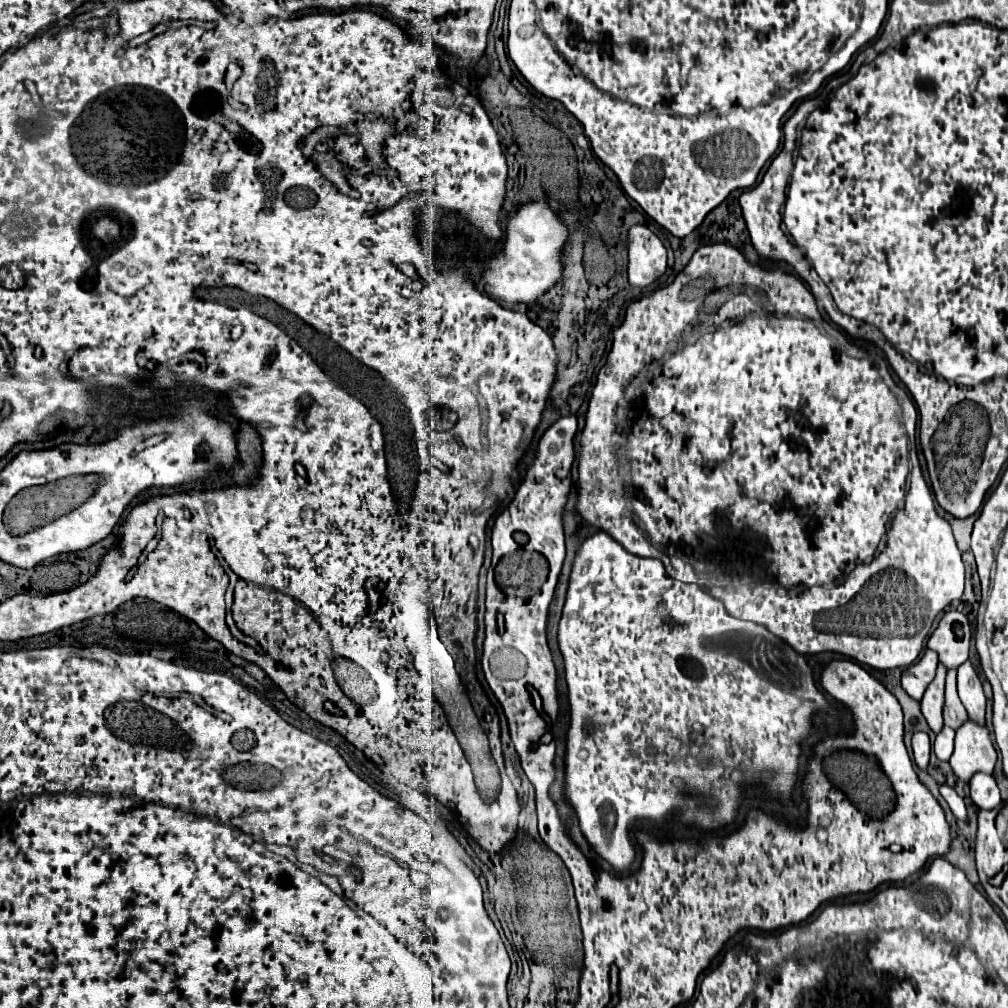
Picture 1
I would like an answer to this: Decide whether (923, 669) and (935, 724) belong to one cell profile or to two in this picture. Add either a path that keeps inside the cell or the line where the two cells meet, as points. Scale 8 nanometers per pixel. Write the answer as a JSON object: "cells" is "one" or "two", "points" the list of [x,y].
{"cells":"two","points":[[920,703],[929,684],[935,679],[940,663]]}

